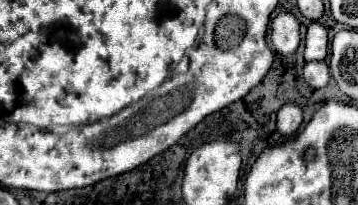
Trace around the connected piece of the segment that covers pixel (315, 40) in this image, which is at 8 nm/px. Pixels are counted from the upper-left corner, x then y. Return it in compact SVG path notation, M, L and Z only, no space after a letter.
M311 23L305 37L305 61L323 61L329 51L327 29L321 23Z

